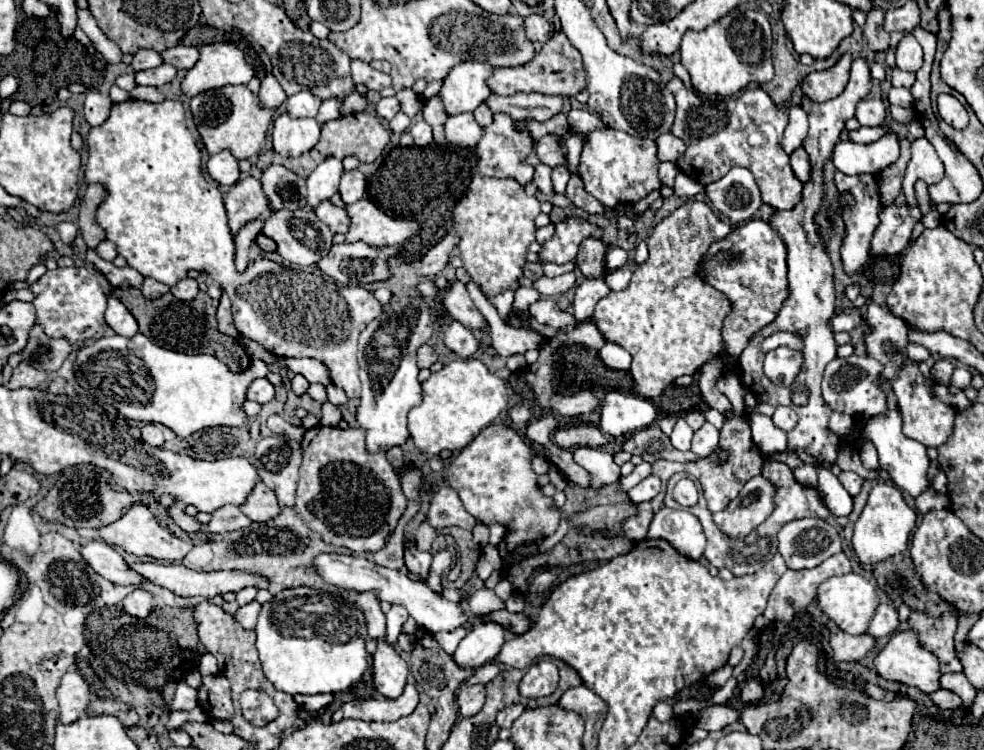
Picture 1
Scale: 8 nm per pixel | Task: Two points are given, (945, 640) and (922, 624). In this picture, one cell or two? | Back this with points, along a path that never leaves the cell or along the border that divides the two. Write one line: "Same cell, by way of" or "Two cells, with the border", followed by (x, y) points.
Same cell, by way of (933, 633)

